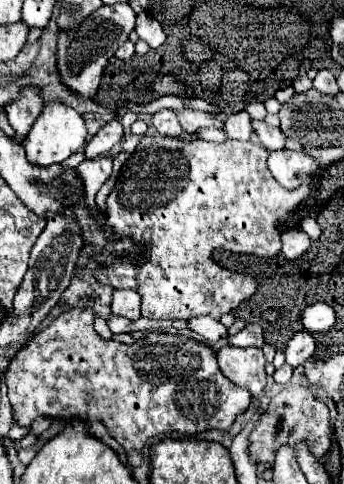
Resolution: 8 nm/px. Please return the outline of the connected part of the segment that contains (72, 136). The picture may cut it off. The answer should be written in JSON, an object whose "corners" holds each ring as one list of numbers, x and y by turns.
{"corners":[[52,101,44,105,42,113,34,121,30,133,26,135,26,145,24,145,26,157,30,159,30,163,36,163,40,167,62,163,64,159,74,155,82,145,86,145,86,135,88,131,86,131,86,123,82,115,60,101]]}

